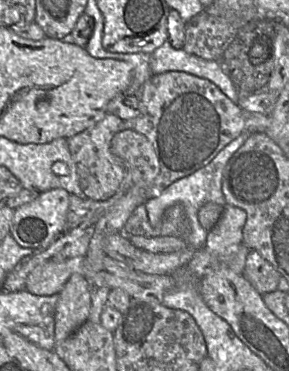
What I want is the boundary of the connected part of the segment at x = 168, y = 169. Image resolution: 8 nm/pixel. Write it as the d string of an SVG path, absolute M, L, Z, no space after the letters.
M169 71L152 75L141 86L137 96L140 104L139 115L123 121L118 132L126 129L134 130L144 135L155 149L160 162L160 171L151 187L149 199L158 196L175 181L206 166L225 146L241 134L265 132L270 125L270 115L242 109L209 80L185 72Z

